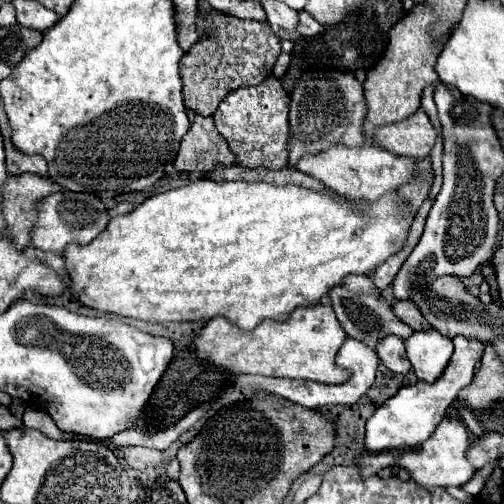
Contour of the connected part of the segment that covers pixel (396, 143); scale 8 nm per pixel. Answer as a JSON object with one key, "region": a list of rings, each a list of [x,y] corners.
{"region":[[[423,110],[415,112],[403,122],[383,126],[375,134],[377,146],[397,156],[411,156],[411,158],[429,156],[435,142],[437,142],[437,130]]]}

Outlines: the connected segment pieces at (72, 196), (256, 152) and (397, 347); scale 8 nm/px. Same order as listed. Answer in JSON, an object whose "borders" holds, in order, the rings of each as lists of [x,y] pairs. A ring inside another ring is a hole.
{"borders":[[[[61,190],[49,194],[37,202],[37,210],[39,210],[39,218],[31,230],[31,246],[55,254],[63,254],[65,244],[89,244],[89,240],[99,236],[109,222],[105,204],[97,196],[81,194],[81,192]]],[[[275,76],[265,78],[259,86],[239,88],[219,104],[213,114],[217,130],[237,154],[239,164],[247,168],[279,170],[287,166],[287,134],[289,134],[289,94]]],[[[385,336],[375,346],[381,362],[395,374],[407,374],[411,370],[411,364],[405,356],[405,346],[399,336]]]]}

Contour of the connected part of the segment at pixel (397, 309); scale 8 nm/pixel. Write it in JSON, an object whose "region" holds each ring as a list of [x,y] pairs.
{"region":[[[411,300],[393,302],[391,308],[393,308],[393,312],[395,312],[407,326],[411,326],[413,330],[425,330],[425,328],[429,328],[429,322],[421,316],[421,312],[417,312],[417,308],[411,304]]]}

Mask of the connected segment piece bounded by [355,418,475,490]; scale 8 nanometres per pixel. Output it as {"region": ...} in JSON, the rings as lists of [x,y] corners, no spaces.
{"region":[[[443,418],[439,422],[437,430],[429,436],[429,440],[425,440],[419,448],[407,448],[403,452],[385,450],[379,454],[369,454],[369,456],[363,456],[355,466],[361,470],[363,478],[367,478],[387,466],[391,466],[391,468],[399,466],[399,468],[407,470],[409,476],[417,484],[421,484],[423,488],[429,488],[429,490],[443,488],[443,486],[461,486],[467,480],[471,480],[475,474],[475,468],[465,458],[467,446],[469,446],[469,436],[467,436],[465,424],[459,418]]]}

